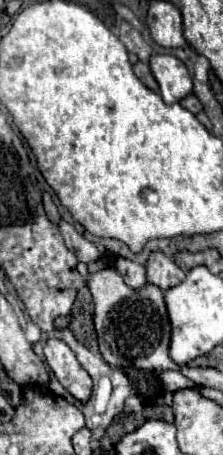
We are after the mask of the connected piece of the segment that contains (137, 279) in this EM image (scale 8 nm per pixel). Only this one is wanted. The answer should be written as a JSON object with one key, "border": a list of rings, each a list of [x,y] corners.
{"border":[[[119,257],[119,259],[115,261],[115,267],[117,267],[117,271],[121,273],[121,277],[125,279],[125,283],[127,283],[129,287],[139,289],[139,287],[143,287],[143,285],[147,283],[147,279],[145,279],[145,267],[143,267],[143,265]]]}

